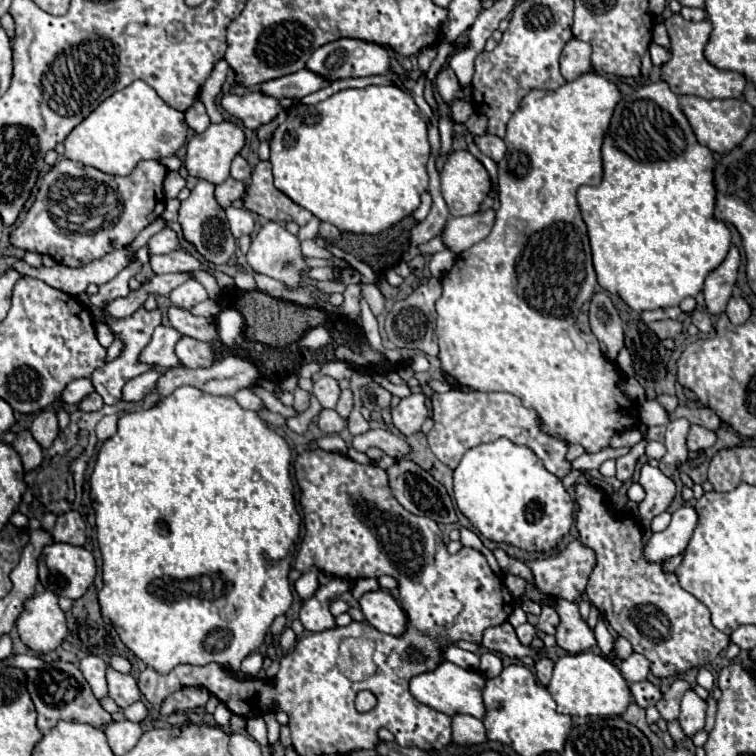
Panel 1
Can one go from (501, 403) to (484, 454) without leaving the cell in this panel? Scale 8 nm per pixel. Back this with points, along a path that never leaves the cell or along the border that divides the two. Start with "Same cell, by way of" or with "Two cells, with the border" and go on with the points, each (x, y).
Two cells, with the border (454, 471), (470, 448), (506, 437), (516, 444), (528, 446), (528, 448), (534, 450), (536, 456), (544, 463), (544, 466), (552, 474), (560, 478)

